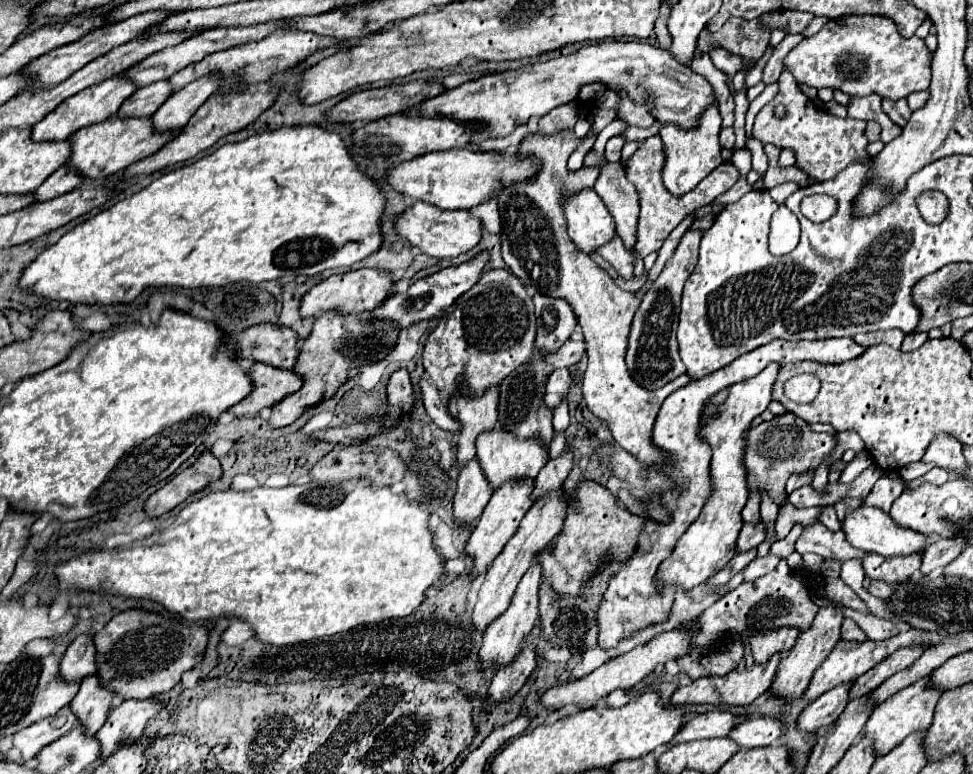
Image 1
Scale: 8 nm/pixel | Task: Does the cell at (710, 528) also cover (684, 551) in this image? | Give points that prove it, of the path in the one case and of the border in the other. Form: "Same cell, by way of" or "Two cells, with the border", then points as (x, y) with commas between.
Same cell, by way of (698, 540)

